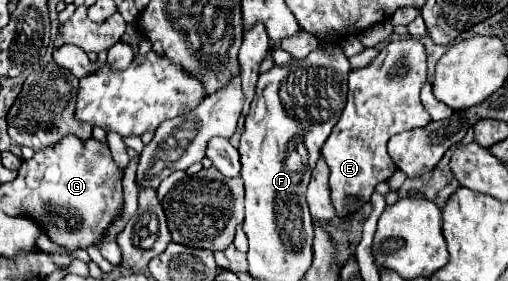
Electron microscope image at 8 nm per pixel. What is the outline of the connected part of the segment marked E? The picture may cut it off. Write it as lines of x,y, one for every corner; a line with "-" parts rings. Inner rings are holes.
401,38
389,42
375,62
367,68
353,70
349,74
349,94
347,106
335,124
331,136
321,148
321,156
329,166
329,188
333,198
333,208
337,206
337,216
347,220
355,212
369,202
375,186
379,182
389,180
397,166
387,154
387,142
393,134
425,128
431,122
431,116
423,108
419,100
421,86
427,78
427,62
425,48
419,40
-
347,198
357,200
357,204
349,204

